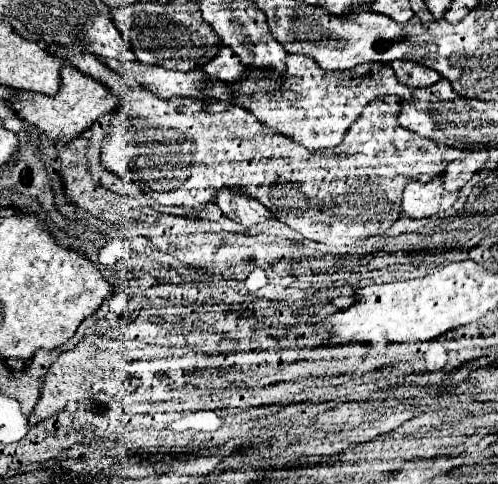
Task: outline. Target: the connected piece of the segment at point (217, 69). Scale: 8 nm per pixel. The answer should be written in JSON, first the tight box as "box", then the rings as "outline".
{"box":[203,46,245,84],"outline":[[[221,46],[221,54],[217,58],[213,58],[209,64],[205,64],[203,70],[209,76],[213,76],[225,84],[245,80],[245,68],[239,64],[237,56],[233,54],[233,50],[229,46]]]}

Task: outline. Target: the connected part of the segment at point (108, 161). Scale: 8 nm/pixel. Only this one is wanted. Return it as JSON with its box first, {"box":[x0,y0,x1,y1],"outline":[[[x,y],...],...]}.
{"box":[55,44,459,246],"outline":[[[73,44],[73,46],[57,46],[57,48],[55,48],[55,54],[57,54],[59,58],[63,58],[65,64],[77,68],[81,74],[85,74],[85,76],[89,76],[89,78],[105,84],[115,96],[121,98],[121,104],[119,104],[119,110],[117,110],[117,112],[119,112],[119,114],[117,114],[117,120],[111,120],[111,122],[109,122],[107,136],[105,136],[105,140],[103,140],[103,144],[101,144],[101,166],[103,166],[107,172],[117,174],[117,176],[123,178],[125,182],[191,180],[189,192],[167,192],[167,194],[159,194],[159,202],[165,202],[165,200],[161,200],[161,198],[167,198],[167,202],[169,202],[169,198],[173,196],[173,204],[177,202],[177,206],[197,208],[197,210],[203,210],[209,202],[215,202],[215,200],[217,200],[217,192],[219,192],[221,188],[239,190],[239,192],[243,192],[243,194],[249,194],[249,198],[259,200],[265,208],[269,208],[269,210],[273,212],[275,218],[279,218],[281,222],[287,222],[289,228],[297,230],[303,238],[313,240],[313,242],[321,242],[321,244],[329,244],[329,246],[351,246],[351,244],[357,242],[357,240],[385,234],[385,232],[391,228],[391,224],[401,216],[401,194],[403,194],[403,188],[405,188],[409,182],[421,182],[421,184],[431,182],[433,178],[445,174],[445,168],[447,168],[449,162],[453,162],[455,158],[459,158],[459,156],[457,156],[459,150],[449,148],[449,146],[443,146],[443,144],[437,144],[437,142],[427,140],[427,138],[421,138],[421,136],[417,136],[415,132],[409,132],[409,130],[405,130],[405,128],[399,124],[397,116],[401,114],[403,102],[405,102],[405,98],[401,98],[401,96],[379,96],[379,98],[371,100],[371,102],[363,108],[363,114],[361,114],[359,119],[350,127],[340,145],[327,150],[309,151],[307,148],[303,148],[301,144],[297,144],[297,142],[293,142],[293,140],[287,140],[287,138],[281,136],[281,134],[273,134],[271,128],[265,128],[265,124],[261,124],[259,120],[255,120],[255,116],[253,116],[251,112],[247,112],[245,108],[241,108],[241,106],[237,106],[237,104],[231,104],[231,102],[213,102],[213,100],[207,100],[207,102],[203,100],[203,102],[199,102],[199,100],[193,100],[193,98],[187,98],[187,104],[183,104],[183,98],[179,98],[179,96],[169,98],[169,100],[161,100],[161,98],[157,98],[153,92],[141,88],[135,80],[129,82],[129,80],[125,80],[121,74],[109,70],[105,64],[99,62],[99,58],[97,58],[95,54],[83,52],[83,50],[79,48],[79,44]]]}

